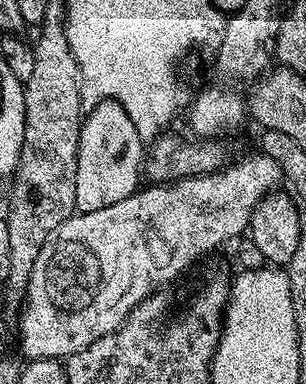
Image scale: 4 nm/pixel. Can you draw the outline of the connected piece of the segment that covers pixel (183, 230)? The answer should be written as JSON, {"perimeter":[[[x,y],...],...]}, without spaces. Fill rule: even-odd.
{"perimeter":[[[253,151],[249,157],[244,157],[241,161],[225,164],[224,168],[216,169],[212,173],[203,173],[193,177],[183,177],[177,181],[167,183],[148,183],[143,187],[137,188],[136,192],[129,195],[126,199],[121,199],[119,203],[110,203],[110,207],[102,207],[102,211],[90,211],[89,213],[76,213],[70,219],[66,219],[55,231],[55,236],[47,241],[38,251],[38,259],[34,259],[34,271],[30,271],[28,280],[28,291],[24,295],[24,304],[20,317],[20,349],[25,353],[25,358],[35,359],[37,357],[55,357],[57,359],[67,359],[78,351],[90,347],[98,339],[114,332],[124,321],[148,297],[159,294],[163,285],[168,285],[179,273],[184,273],[195,261],[203,259],[207,253],[212,253],[216,248],[227,246],[230,239],[241,236],[249,228],[251,215],[263,197],[270,193],[277,192],[281,188],[282,178],[278,163],[270,159],[265,153]]]}

